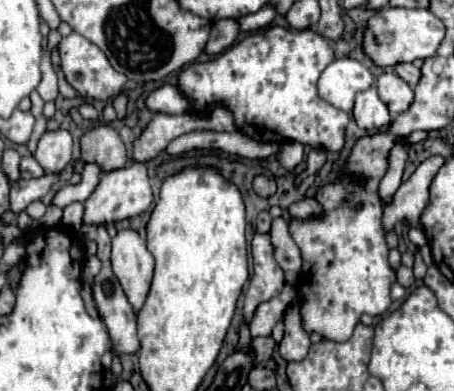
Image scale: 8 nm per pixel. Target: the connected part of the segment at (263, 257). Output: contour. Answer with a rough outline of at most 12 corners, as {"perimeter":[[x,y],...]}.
{"perimeter":[[255,233],[253,277],[245,293],[245,319],[275,297],[283,269],[275,261],[271,235]]}

